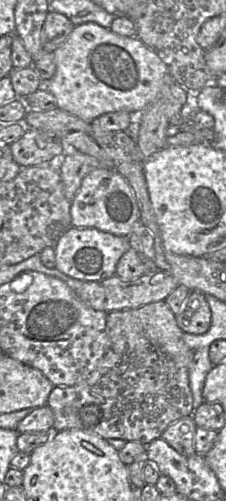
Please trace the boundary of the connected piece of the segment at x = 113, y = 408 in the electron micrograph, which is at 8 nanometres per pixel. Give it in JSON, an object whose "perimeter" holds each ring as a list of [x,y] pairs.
{"perimeter":[[[157,301],[136,309],[109,312],[106,320],[108,348],[91,375],[74,386],[54,386],[47,405],[54,414],[53,430],[80,429],[95,433],[105,440],[123,439],[149,445],[161,438],[172,423],[194,413],[189,384],[189,366],[193,353],[183,339],[175,314],[165,301]]]}

